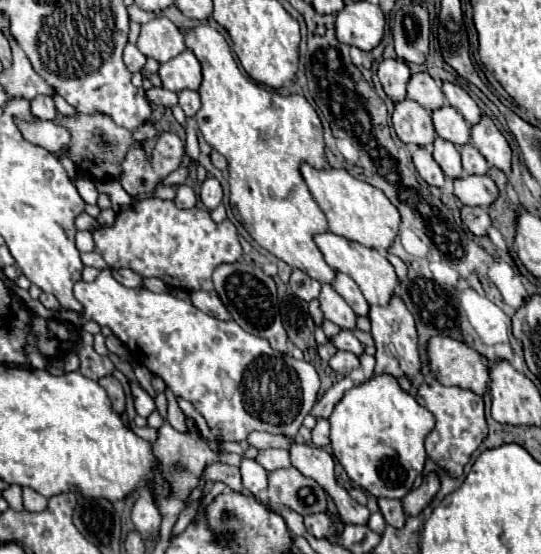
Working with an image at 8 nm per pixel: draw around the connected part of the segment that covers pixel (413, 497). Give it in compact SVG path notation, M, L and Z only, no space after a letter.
M429 472L427 476L423 476L423 484L415 490L411 490L405 498L403 498L403 506L405 506L405 514L407 516L415 516L419 514L439 492L439 476L437 472Z

